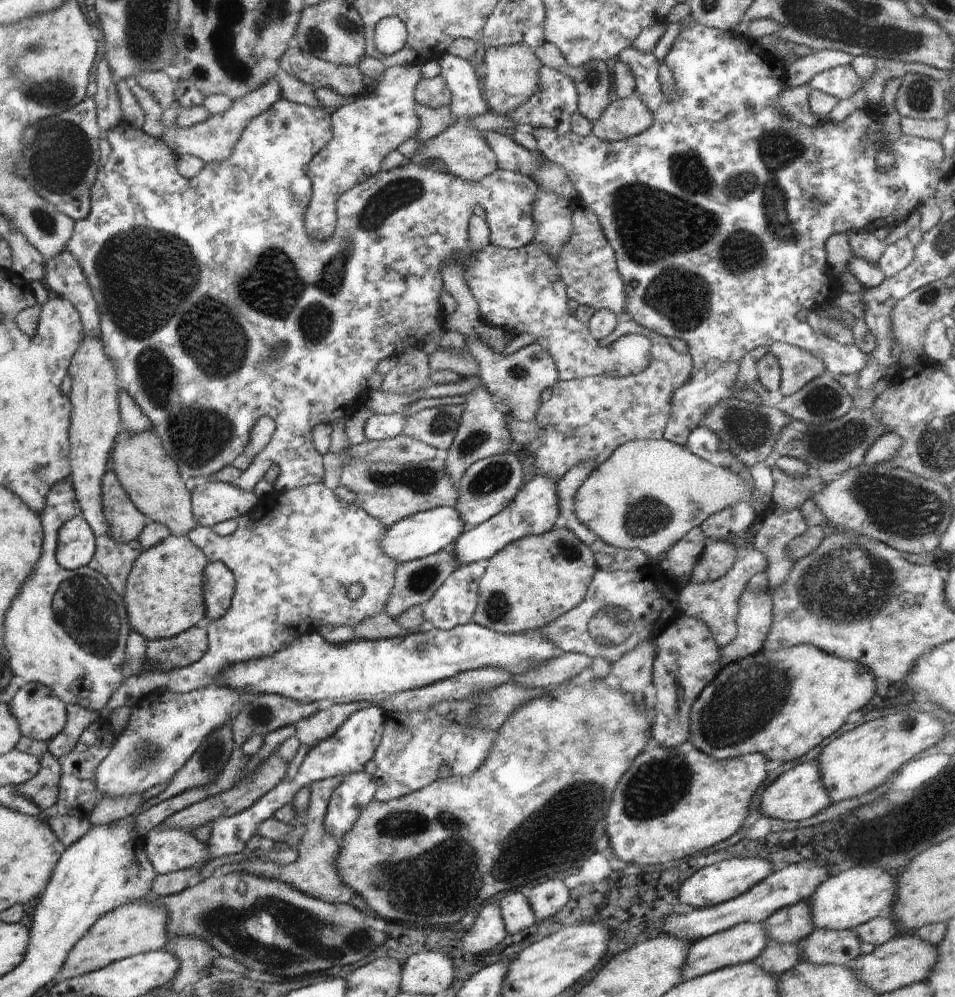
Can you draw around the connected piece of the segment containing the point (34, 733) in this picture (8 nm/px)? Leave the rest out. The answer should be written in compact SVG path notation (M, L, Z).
M25 683L9 704L24 737L47 741L66 726L66 704L45 684Z

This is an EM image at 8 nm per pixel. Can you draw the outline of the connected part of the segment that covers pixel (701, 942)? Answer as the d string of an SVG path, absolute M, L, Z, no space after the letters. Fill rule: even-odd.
M742 922L728 928L728 930L722 930L712 936L698 939L692 943L687 952L681 970L681 980L687 981L717 971L722 967L753 962L766 946L768 946L766 932L764 932L762 924L756 922Z

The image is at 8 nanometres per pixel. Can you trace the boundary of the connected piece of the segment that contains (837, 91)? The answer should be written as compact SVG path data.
M850 64L819 72L808 84L812 89L842 100L842 98L852 98L864 83L865 81Z

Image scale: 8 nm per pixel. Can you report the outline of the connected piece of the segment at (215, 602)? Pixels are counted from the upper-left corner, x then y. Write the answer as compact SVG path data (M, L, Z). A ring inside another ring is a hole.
M222 561L208 562L202 579L205 602L204 622L222 618L235 591L235 576Z

